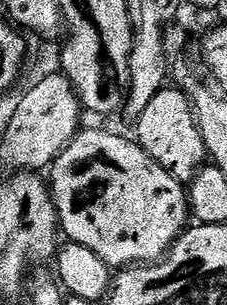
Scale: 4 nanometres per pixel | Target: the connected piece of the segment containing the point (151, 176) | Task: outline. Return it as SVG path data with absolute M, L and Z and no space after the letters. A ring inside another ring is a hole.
M81 128L71 143L60 150L50 166L50 192L60 216L59 228L69 242L76 242L100 256L109 267L155 263L168 254L190 221L185 186L166 171L135 139L127 141L104 129Z

